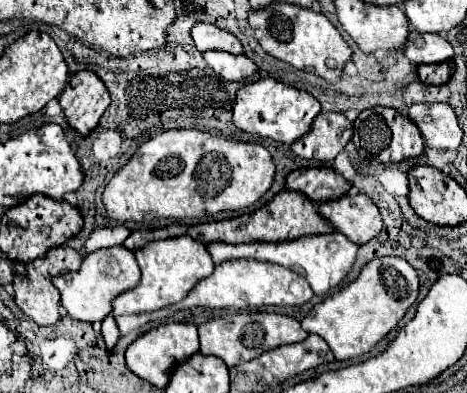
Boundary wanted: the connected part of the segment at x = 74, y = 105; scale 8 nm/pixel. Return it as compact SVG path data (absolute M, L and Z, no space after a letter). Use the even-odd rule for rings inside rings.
M80 71L70 77L70 83L58 97L66 121L80 135L88 137L110 105L110 95L106 85L92 71Z

